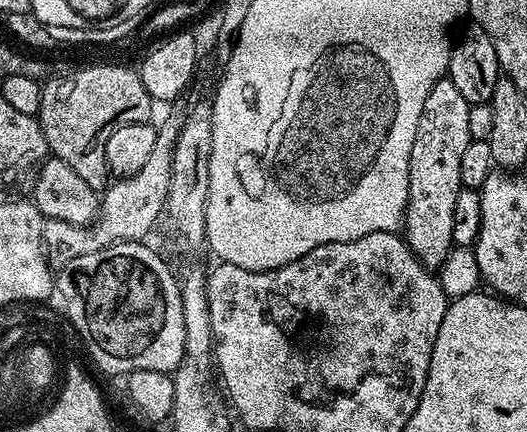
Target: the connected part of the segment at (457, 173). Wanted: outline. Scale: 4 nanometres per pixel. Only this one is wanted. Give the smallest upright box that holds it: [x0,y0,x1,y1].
[401,78,472,270]

